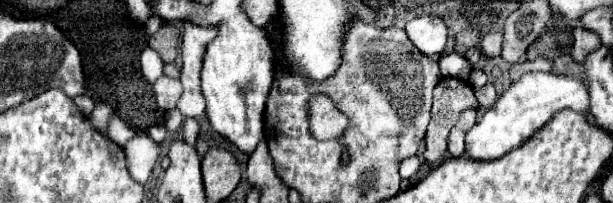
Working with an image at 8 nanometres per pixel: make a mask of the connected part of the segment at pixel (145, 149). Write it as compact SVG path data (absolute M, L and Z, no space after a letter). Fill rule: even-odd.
M136 134L134 138L130 138L124 146L124 152L126 152L126 160L128 160L128 170L130 174L140 182L144 184L150 174L152 174L152 168L156 164L156 152L164 152L164 144L156 144L148 134Z

